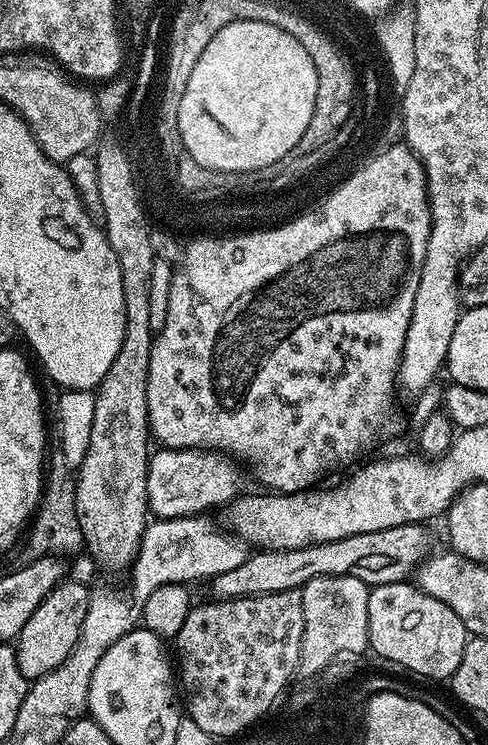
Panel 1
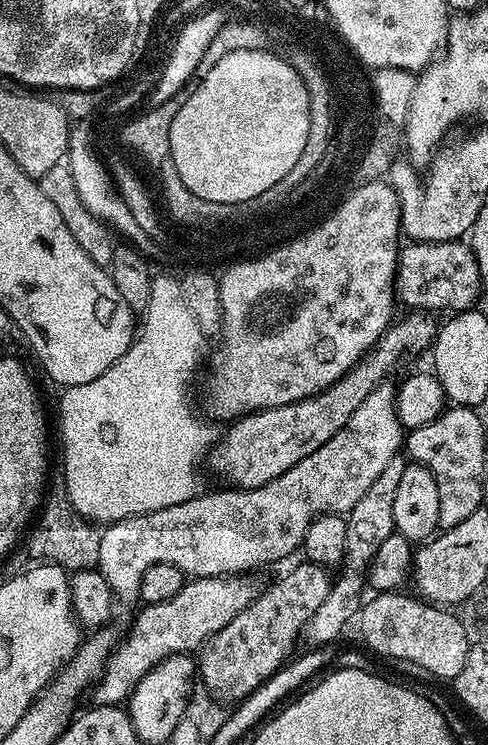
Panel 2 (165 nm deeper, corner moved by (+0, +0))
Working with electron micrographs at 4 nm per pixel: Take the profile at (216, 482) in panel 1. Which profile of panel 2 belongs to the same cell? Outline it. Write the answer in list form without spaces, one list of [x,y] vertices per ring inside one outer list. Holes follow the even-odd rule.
[[[412,310],[404,315],[408,316],[402,317],[401,320],[399,317],[395,322],[389,324],[380,341],[342,379],[332,384],[324,392],[286,406],[274,406],[273,408],[263,408],[261,412],[250,412],[247,416],[237,419],[229,427],[233,428],[225,436],[223,433],[213,444],[206,458],[207,471],[209,468],[224,483],[221,485],[227,486],[229,489],[257,488],[266,486],[266,482],[274,482],[274,478],[286,474],[286,470],[290,470],[290,466],[298,466],[298,462],[302,462],[302,458],[310,458],[310,454],[314,454],[314,450],[318,450],[318,446],[326,446],[326,442],[330,442],[330,438],[334,438],[334,434],[338,434],[338,430],[342,430],[342,426],[346,426],[346,422],[350,422],[350,414],[354,414],[354,410],[358,410],[358,406],[362,406],[362,402],[366,402],[366,394],[370,394],[377,386],[385,383],[391,377],[388,375],[395,370],[396,363],[404,356],[404,351],[420,352],[424,347],[425,351],[435,341],[438,331],[438,320],[435,320],[435,315],[424,310]]]

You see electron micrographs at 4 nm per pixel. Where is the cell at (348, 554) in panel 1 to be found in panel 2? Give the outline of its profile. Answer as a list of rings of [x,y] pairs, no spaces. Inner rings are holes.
[[[198,576],[185,582],[174,598],[166,598],[166,602],[157,604],[144,604],[132,629],[125,636],[123,633],[98,683],[91,689],[91,703],[96,706],[123,705],[140,679],[167,656],[192,654],[203,648],[211,636],[232,619],[238,618],[238,614],[242,614],[242,610],[246,610],[246,606],[250,606],[250,602],[258,599],[264,591],[265,581],[260,581],[256,576]]]

